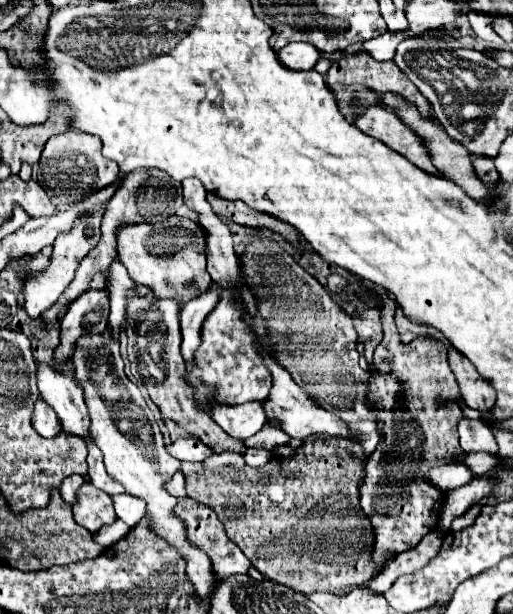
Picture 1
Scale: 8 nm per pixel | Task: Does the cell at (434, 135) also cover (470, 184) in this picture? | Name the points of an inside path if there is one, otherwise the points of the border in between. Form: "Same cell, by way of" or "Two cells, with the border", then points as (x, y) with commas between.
Same cell, by way of (447, 160)

